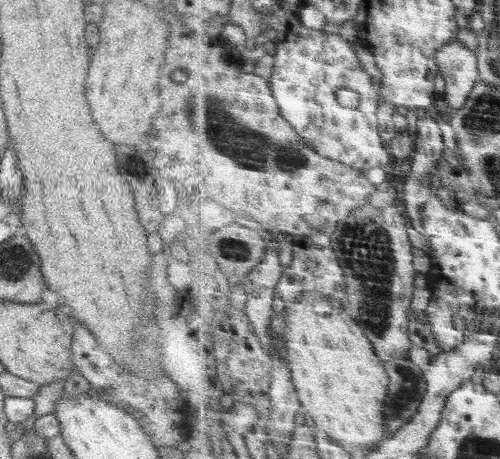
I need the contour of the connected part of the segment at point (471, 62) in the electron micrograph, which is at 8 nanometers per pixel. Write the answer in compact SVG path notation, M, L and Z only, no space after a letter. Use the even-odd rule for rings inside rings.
M456 39L437 50L437 63L447 82L444 98L453 110L460 110L481 78L477 52Z

